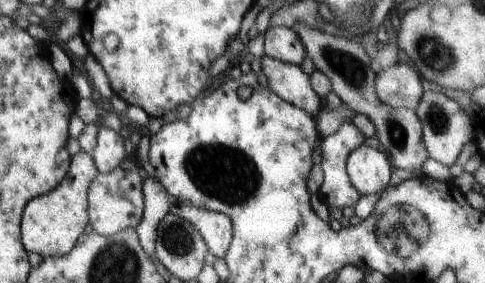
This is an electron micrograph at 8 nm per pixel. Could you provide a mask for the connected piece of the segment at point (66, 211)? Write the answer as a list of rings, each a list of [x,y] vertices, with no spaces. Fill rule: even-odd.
[[[82,149],[71,157],[66,177],[49,194],[27,203],[21,215],[21,242],[27,252],[57,258],[72,251],[76,240],[89,230],[89,187],[98,175],[93,157]]]

